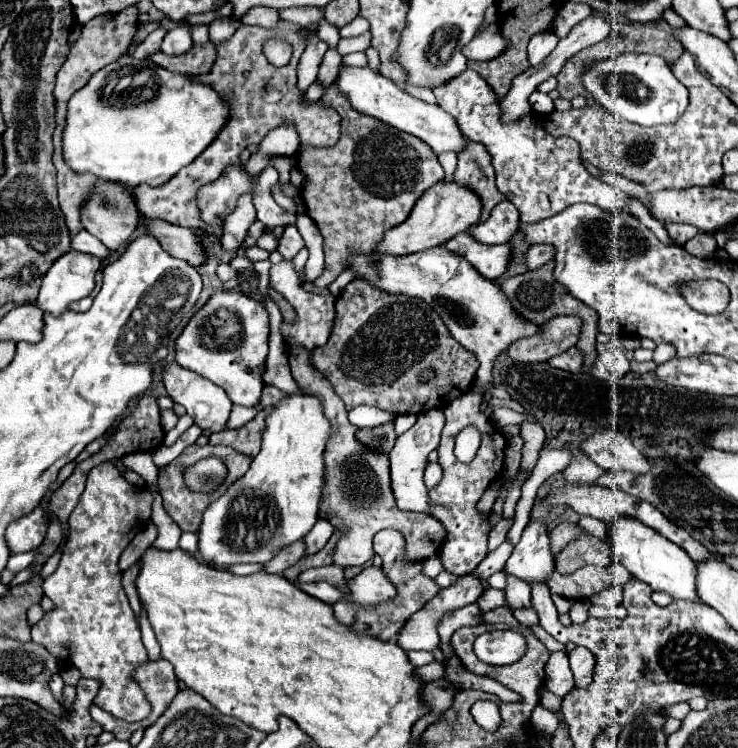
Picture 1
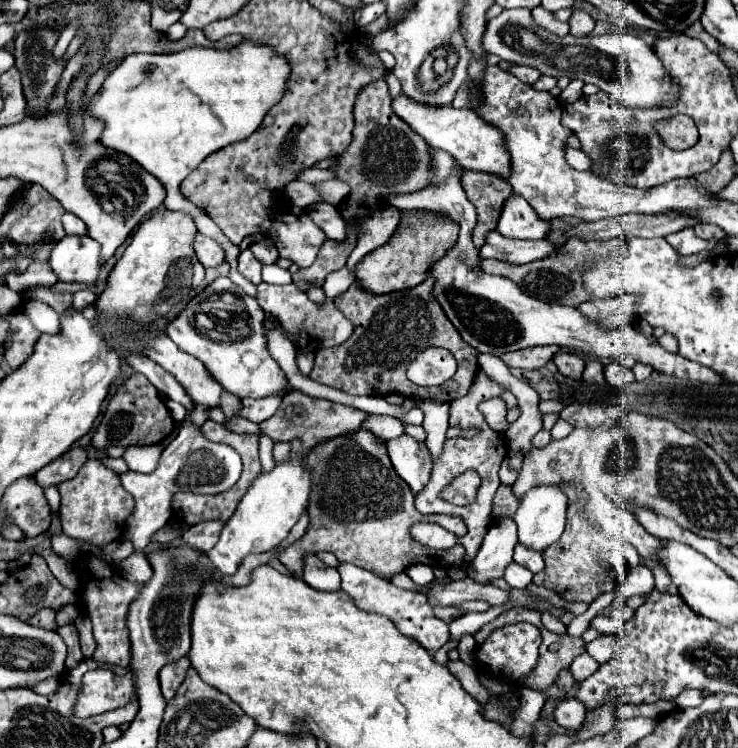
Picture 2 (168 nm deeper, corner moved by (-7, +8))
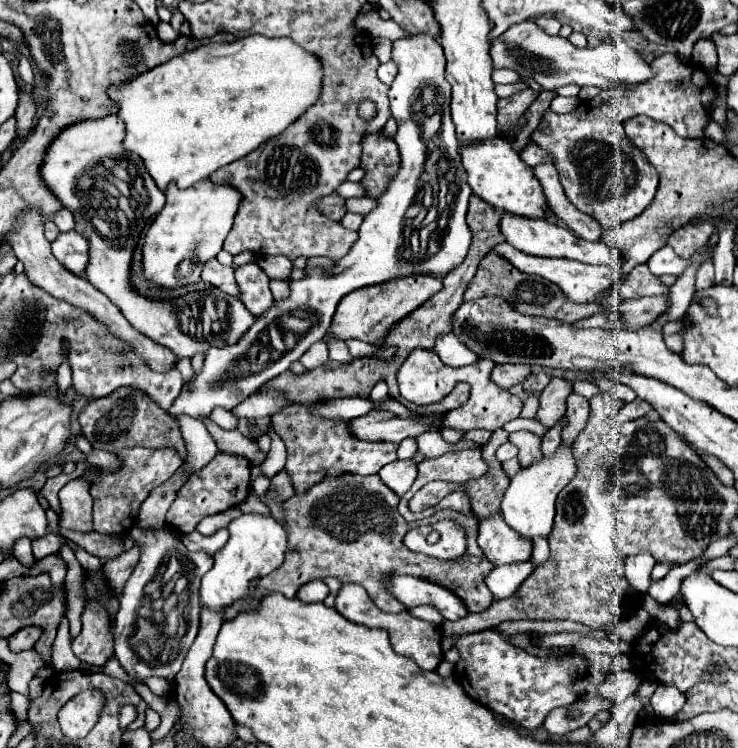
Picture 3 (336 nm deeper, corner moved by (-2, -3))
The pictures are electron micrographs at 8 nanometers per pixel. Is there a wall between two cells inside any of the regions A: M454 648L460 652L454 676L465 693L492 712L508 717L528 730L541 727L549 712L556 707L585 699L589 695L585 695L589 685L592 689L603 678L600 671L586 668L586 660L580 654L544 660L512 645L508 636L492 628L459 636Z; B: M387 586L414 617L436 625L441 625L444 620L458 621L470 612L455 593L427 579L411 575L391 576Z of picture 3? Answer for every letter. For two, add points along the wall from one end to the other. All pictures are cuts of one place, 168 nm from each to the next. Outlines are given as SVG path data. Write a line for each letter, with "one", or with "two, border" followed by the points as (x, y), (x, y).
A: one
B: two, border (410, 609), (419, 604), (427, 603), (432, 605), (444, 619)

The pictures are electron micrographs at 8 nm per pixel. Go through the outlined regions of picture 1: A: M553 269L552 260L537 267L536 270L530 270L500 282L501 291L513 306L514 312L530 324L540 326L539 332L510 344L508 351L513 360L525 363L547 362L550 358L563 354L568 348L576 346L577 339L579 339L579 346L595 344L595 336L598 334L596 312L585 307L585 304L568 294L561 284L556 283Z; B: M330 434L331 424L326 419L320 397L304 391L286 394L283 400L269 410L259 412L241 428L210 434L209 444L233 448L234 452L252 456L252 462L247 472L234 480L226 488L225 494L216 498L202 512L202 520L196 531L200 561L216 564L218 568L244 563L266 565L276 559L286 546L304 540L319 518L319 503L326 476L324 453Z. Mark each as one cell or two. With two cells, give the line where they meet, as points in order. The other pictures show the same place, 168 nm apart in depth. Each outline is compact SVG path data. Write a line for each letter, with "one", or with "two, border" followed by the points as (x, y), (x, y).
A: two, border (540, 327), (550, 317), (572, 314), (580, 320), (578, 338)
B: two, border (267, 411), (264, 418), (264, 427), (260, 435), (260, 448), (252, 457)

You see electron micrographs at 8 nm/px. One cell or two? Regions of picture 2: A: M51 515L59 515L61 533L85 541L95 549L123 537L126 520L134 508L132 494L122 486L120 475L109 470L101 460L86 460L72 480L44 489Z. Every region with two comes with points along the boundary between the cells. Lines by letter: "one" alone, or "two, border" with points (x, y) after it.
A: two, border (56, 485), (55, 487), (59, 493), (59, 505), (56, 513)

